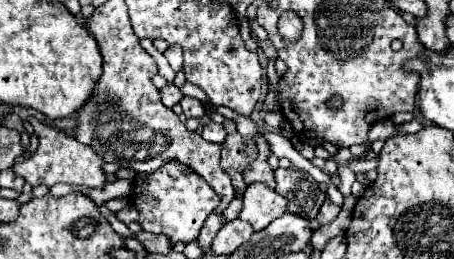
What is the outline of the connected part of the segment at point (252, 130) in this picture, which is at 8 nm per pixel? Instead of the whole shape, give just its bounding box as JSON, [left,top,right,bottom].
[236,117,260,137]

